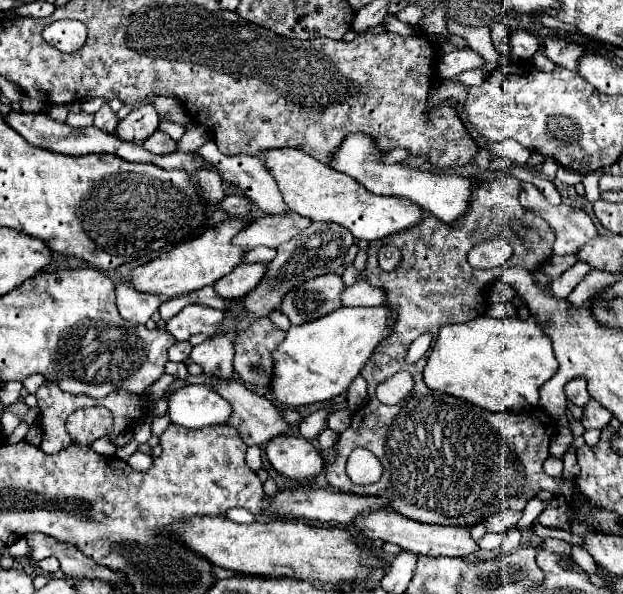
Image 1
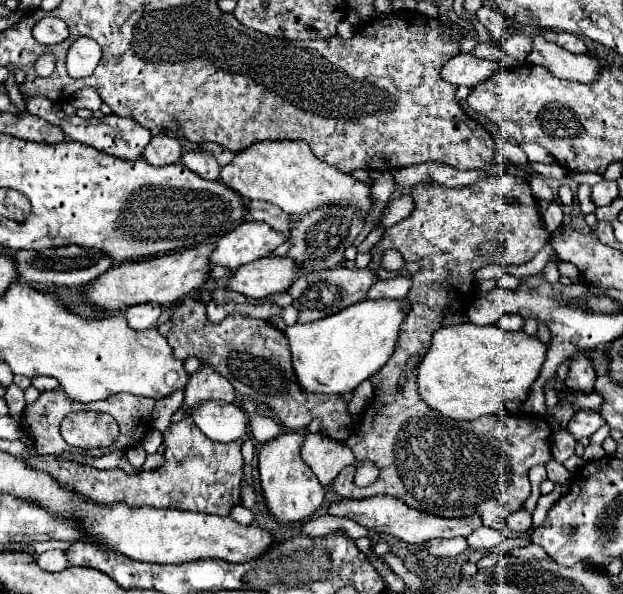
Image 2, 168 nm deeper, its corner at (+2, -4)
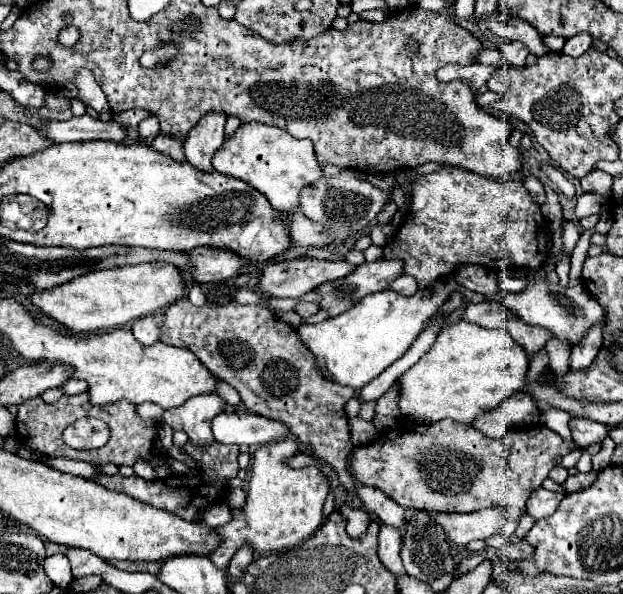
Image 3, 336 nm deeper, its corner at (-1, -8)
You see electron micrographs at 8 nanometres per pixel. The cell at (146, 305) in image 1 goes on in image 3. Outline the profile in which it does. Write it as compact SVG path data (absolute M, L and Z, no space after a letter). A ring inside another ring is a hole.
M144 316L144 318L138 318L134 324L132 324L132 334L134 338L144 344L144 346L150 346L154 342L160 340L160 328L158 328L158 320L154 316Z

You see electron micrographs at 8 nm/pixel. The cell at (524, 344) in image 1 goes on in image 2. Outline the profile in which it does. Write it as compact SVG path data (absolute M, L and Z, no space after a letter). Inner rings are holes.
M471 322L443 326L433 334L433 344L419 364L419 394L433 410L457 420L475 420L483 414L497 414L503 410L515 414L521 410L521 402L525 402L533 382L537 380L545 354L547 346L537 336L527 336L521 330L507 332L497 324L477 326Z

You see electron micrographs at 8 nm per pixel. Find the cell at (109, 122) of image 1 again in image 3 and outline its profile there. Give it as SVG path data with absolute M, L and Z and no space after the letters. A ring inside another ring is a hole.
M80 68L74 76L74 84L80 92L80 100L88 106L92 106L96 112L108 112L110 106L106 102L106 96L102 92L102 88L98 86L94 74L88 68Z

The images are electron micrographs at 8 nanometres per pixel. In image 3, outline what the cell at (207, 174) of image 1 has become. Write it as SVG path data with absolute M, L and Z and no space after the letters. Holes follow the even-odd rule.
M208 112L200 122L184 136L186 160L198 170L212 172L212 156L224 142L226 116L220 112Z

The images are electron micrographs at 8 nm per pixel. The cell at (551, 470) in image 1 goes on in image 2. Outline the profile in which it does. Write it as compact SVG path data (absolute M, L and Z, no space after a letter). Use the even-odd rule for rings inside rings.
M557 460L547 462L547 476L549 476L549 480L555 482L555 484L565 484L565 482L571 480L569 470L567 470L561 462L557 462Z

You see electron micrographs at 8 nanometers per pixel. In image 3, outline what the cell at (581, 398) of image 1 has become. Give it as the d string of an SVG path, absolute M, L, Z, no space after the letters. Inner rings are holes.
M596 324L588 330L588 334L584 334L580 344L572 346L570 368L572 370L586 370L592 364L592 360L596 358L600 346L602 346L602 324Z

